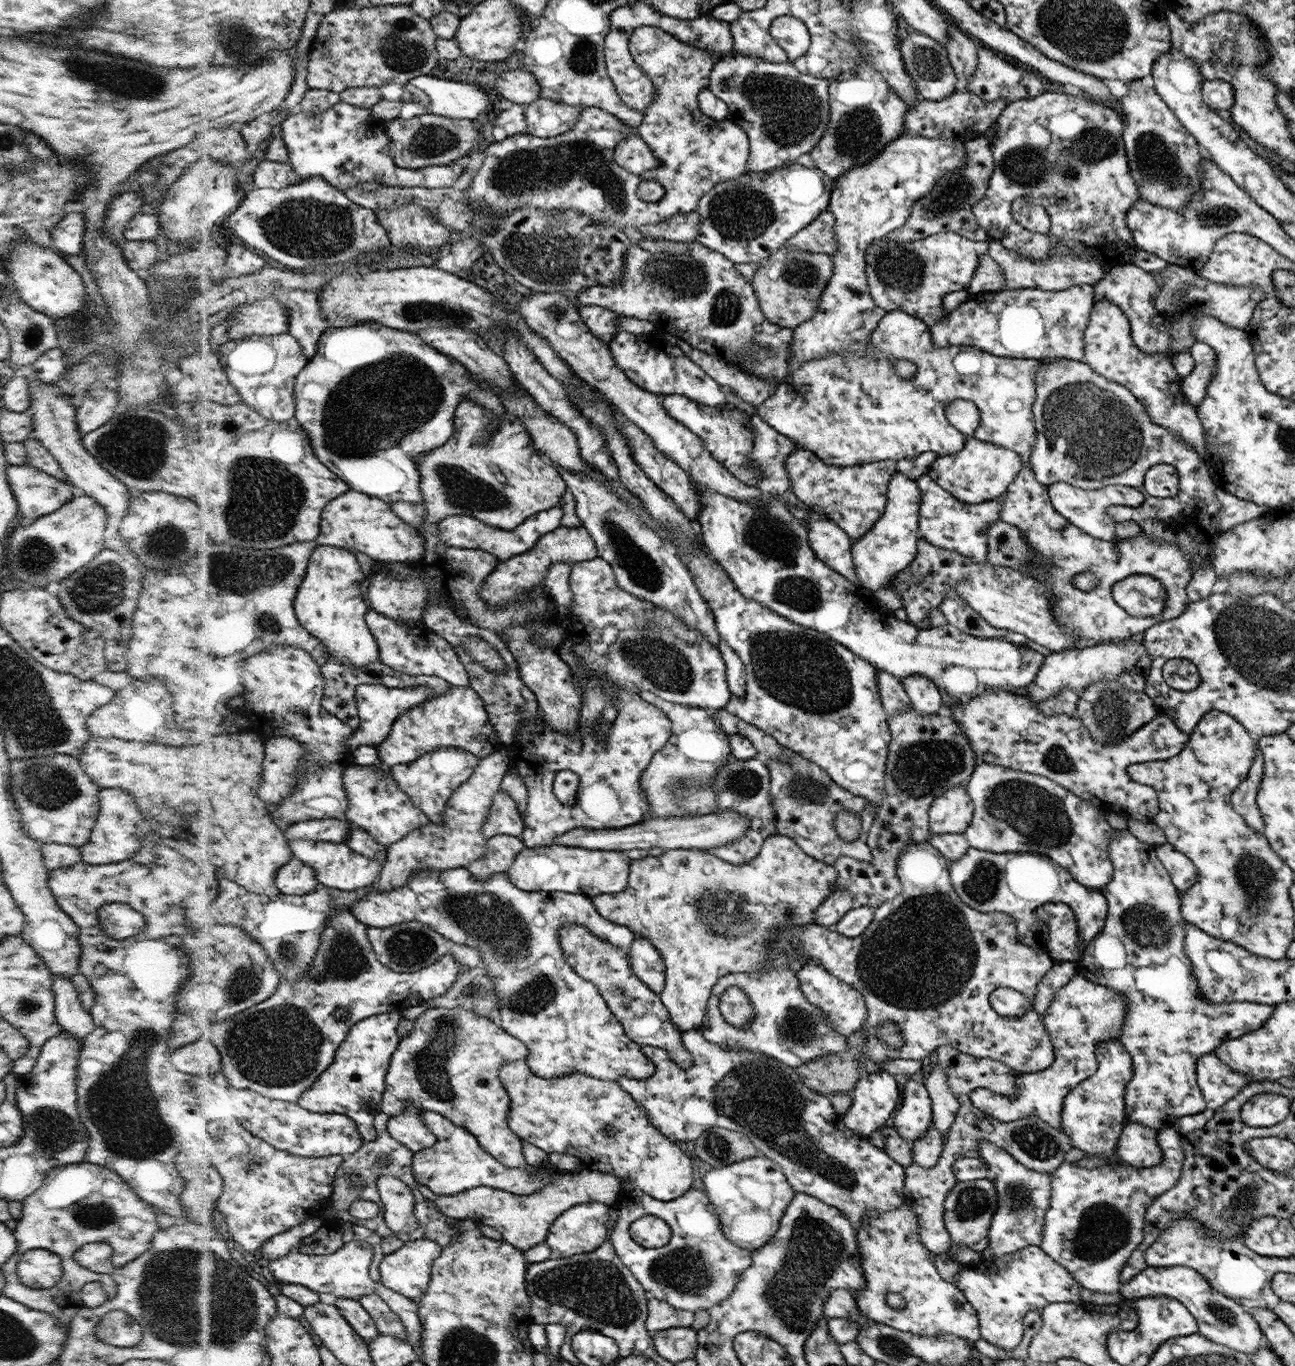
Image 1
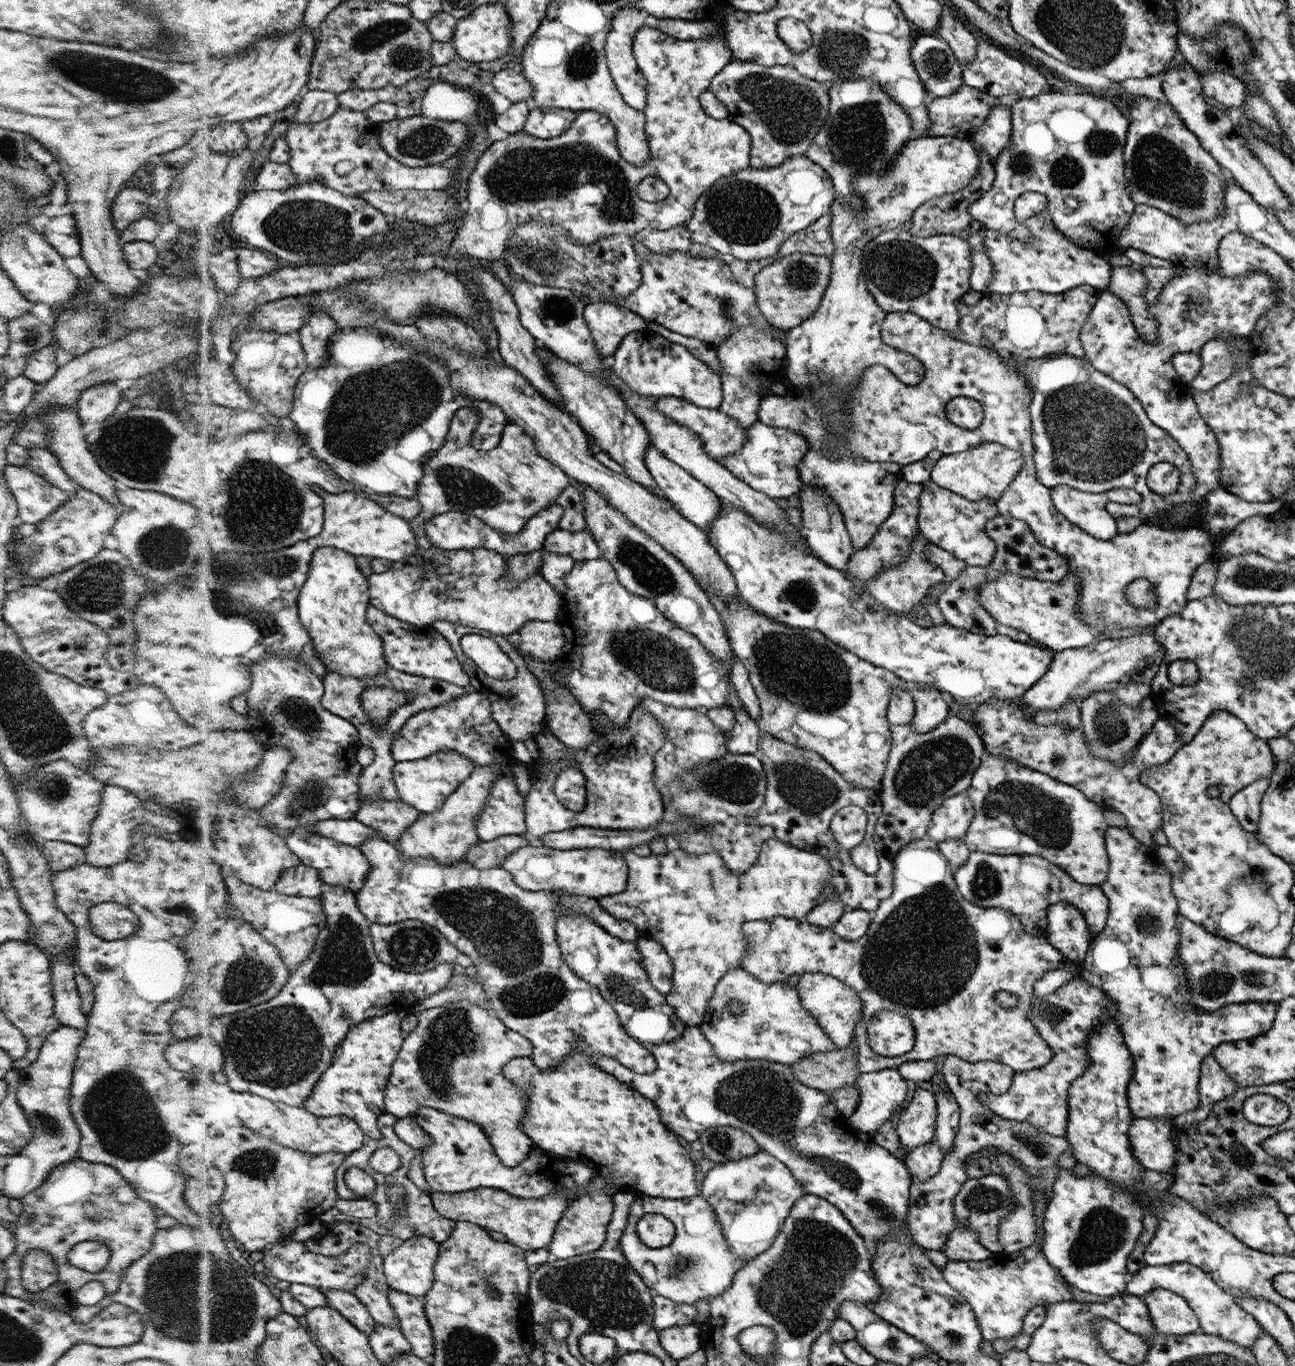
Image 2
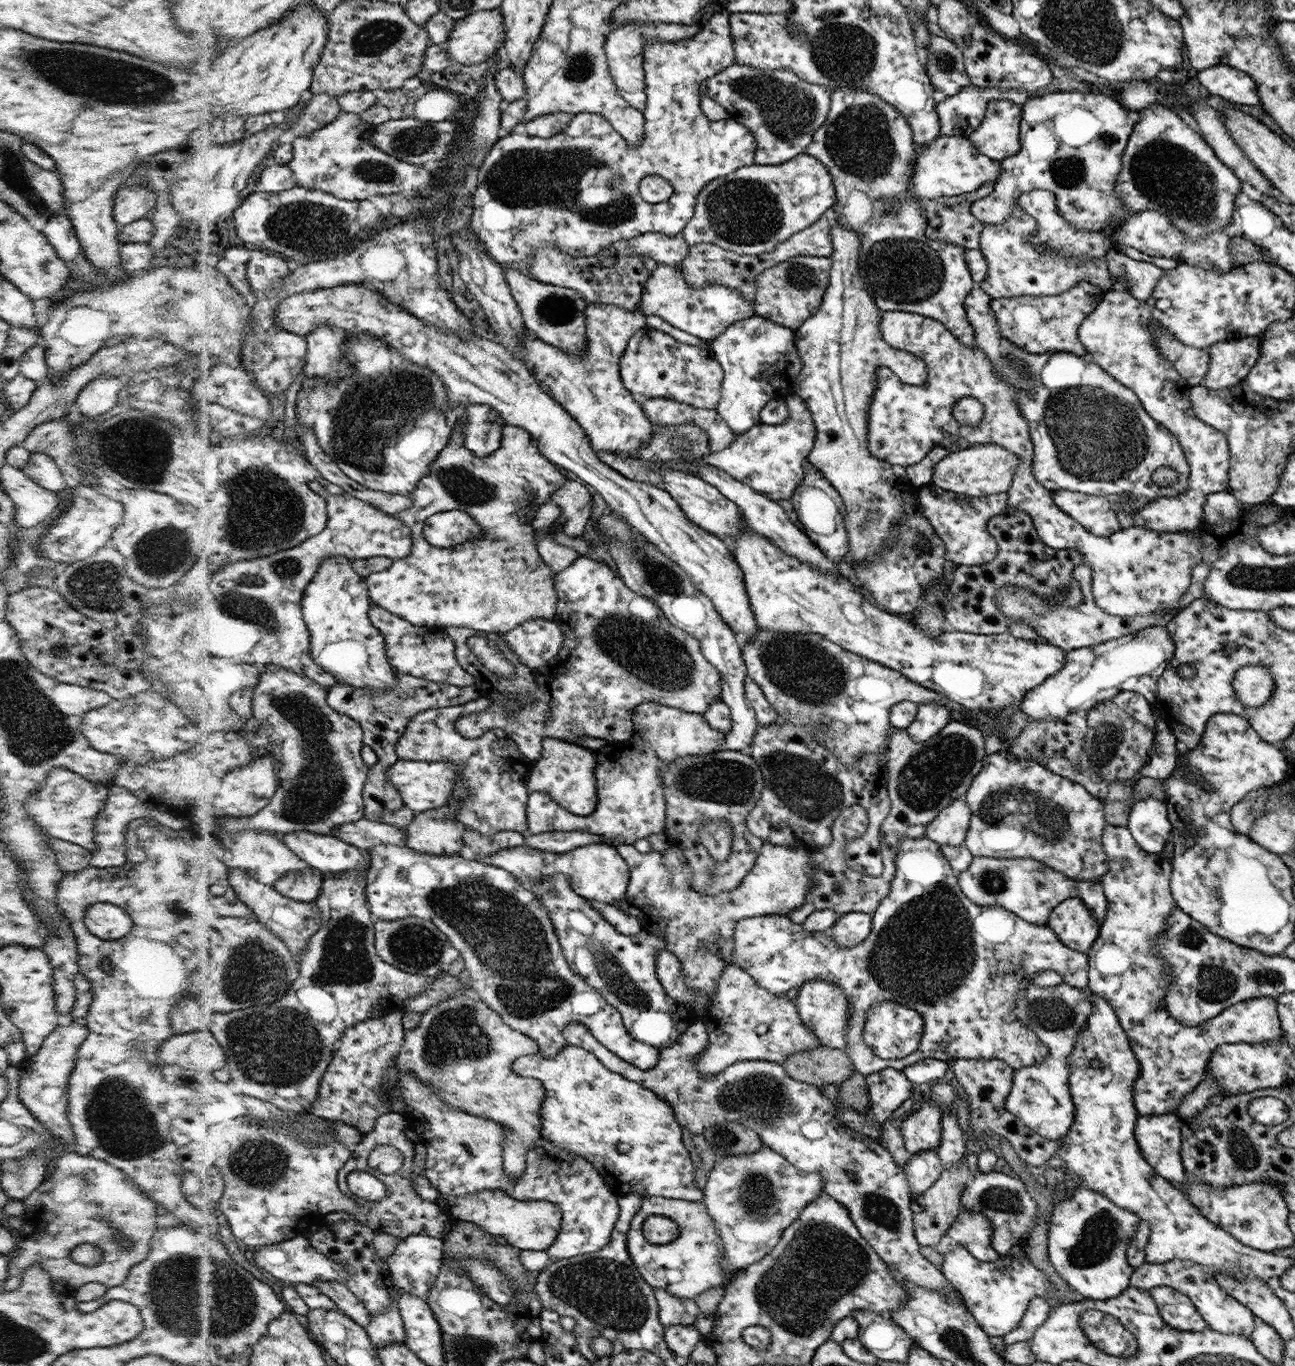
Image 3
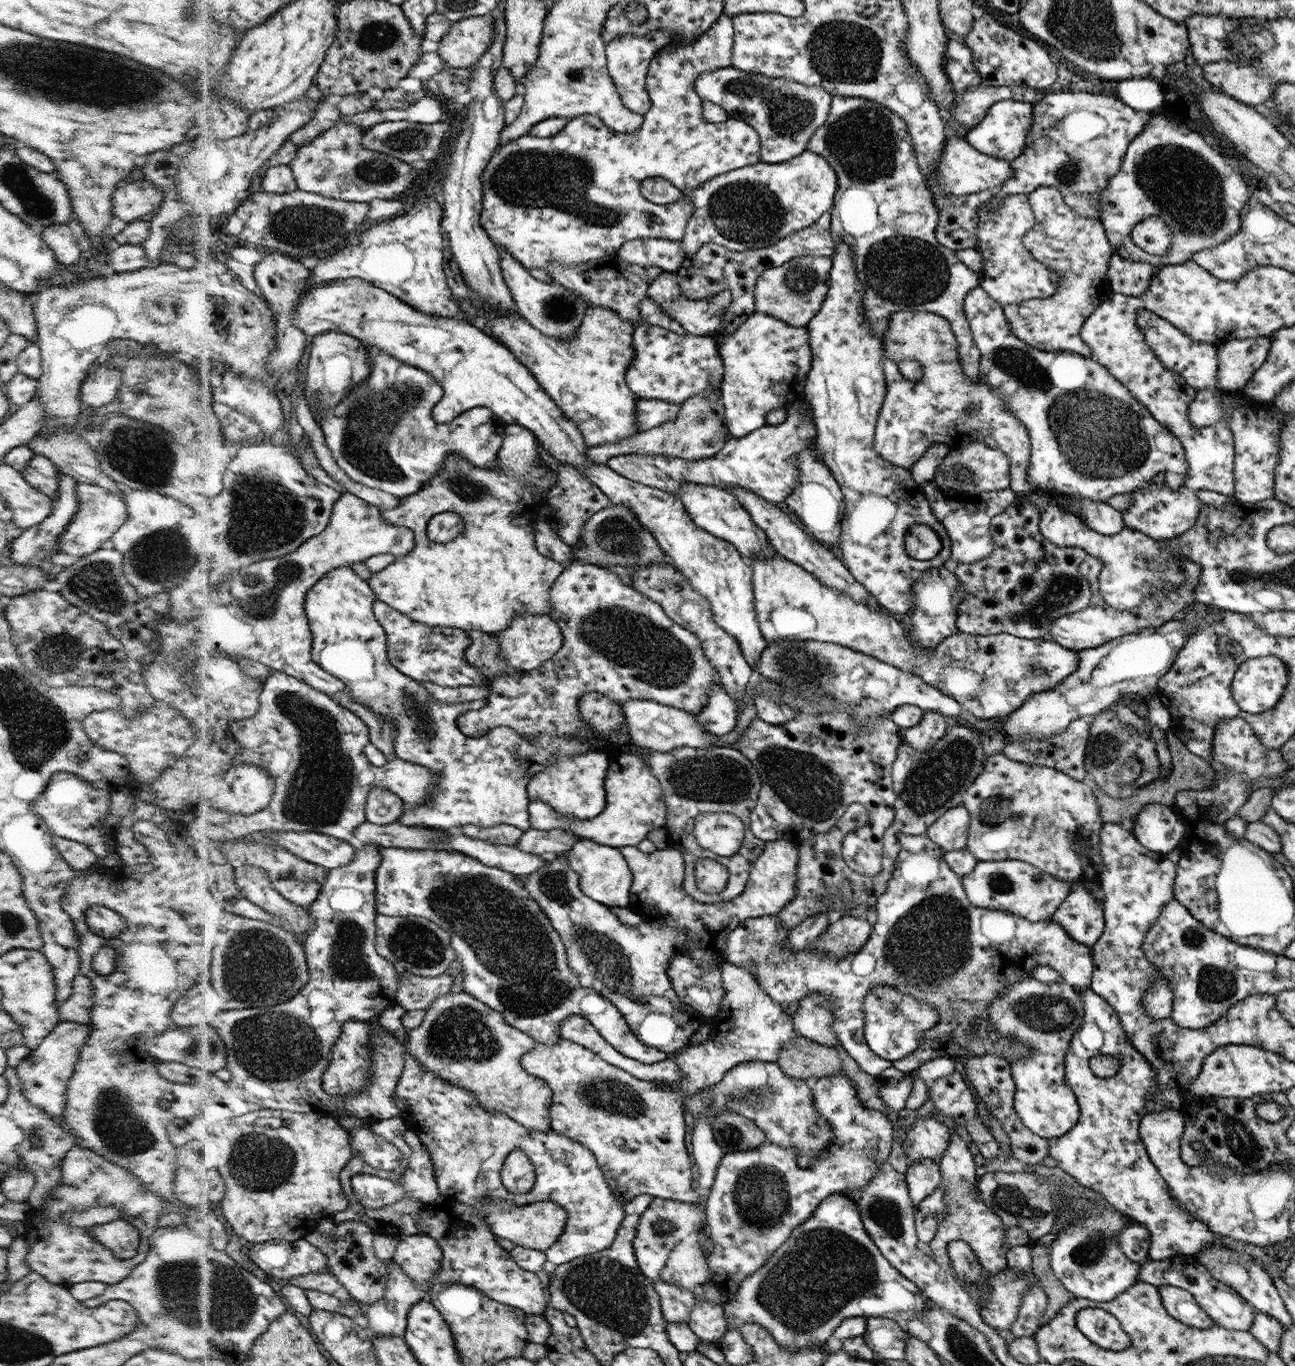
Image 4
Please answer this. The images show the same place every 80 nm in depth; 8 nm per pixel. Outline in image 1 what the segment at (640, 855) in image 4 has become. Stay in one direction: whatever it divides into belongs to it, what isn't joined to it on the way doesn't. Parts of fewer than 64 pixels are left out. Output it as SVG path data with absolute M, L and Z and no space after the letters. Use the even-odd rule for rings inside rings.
M771 834L762 845L760 852L746 864L730 864L723 857L717 856L712 852L703 851L702 849L672 849L664 851L659 857L648 855L644 859L633 860L630 862L630 878L627 880L627 888L620 893L610 895L596 895L592 898L592 904L598 911L616 924L627 925L636 937L645 938L651 941L659 952L663 955L666 963L666 988L660 993L662 1001L670 1012L671 1020L682 1030L698 1029L702 1026L707 1016L708 1003L714 994L715 984L727 974L736 974L737 972L756 972L765 966L768 960L773 958L771 952L771 943L773 940L773 931L780 926L804 926L805 924L815 924L815 911L822 906L823 902L830 898L834 893L835 883L838 881L839 871L834 865L826 864L822 860L816 860L809 853L796 844L792 837L780 834Z

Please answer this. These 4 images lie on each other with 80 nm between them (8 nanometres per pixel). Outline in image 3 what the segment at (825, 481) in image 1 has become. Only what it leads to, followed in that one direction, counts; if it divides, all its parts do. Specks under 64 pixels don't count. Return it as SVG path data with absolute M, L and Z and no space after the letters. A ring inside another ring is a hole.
M940 136L924 148L917 146L916 174L911 179L911 192L920 203L943 197L974 194L984 183L994 183L1003 174L1000 162L984 156L966 137ZM834 220L832 223L831 236L834 240L834 254L831 256L830 286L826 289L826 294L823 296L822 306L819 307L819 310L816 311L810 319L806 320L802 326L795 329L795 332L798 333L798 340L796 340L796 343L798 343L799 356L802 356L803 361L802 372L796 376L796 394L803 397L806 401L808 409L815 421L815 429L817 430L816 438L814 438L814 446L812 446L812 450L810 450L808 454L806 465L811 465L816 471L822 473L822 477L824 477L824 479L836 489L838 495L842 498L842 503L844 503L845 506L844 524L849 538L850 555L848 556L848 561L856 571L856 576L861 582L862 587L867 588L868 592L870 592L870 596L872 596L872 598L874 598L883 609L885 608L888 613L895 613L899 616L909 617L919 608L925 588L933 580L944 574L944 562L947 560L947 557L945 556L945 543L943 542L942 537L939 536L939 533L935 532L934 525L930 523L930 520L927 520L926 513L923 512L919 501L918 490L920 490L920 487L911 484L911 481L907 476L906 467L878 460L872 455L870 449L868 449L867 436L868 432L870 432L870 417L872 410L871 400L874 399L875 388L878 387L878 369L887 366L904 383L918 386L927 379L927 366L925 365L925 362L915 354L896 350L883 339L882 311L875 303L875 299L870 291L866 288L865 282L862 278L862 270L859 269L858 252L862 249L863 238L861 234L855 230L849 229L846 225L838 222L838 220ZM919 536L925 536L925 538L929 540L929 546L931 546L931 551L929 553L920 554L918 551L915 551L915 542Z

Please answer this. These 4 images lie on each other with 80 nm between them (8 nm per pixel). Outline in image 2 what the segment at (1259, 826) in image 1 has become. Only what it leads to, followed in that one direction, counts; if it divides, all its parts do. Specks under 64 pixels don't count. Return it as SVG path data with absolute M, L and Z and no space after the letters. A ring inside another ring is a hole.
M1262 777L1236 792L1231 799L1232 812L1239 823L1248 831L1255 832L1261 815L1261 800L1269 785L1269 778Z

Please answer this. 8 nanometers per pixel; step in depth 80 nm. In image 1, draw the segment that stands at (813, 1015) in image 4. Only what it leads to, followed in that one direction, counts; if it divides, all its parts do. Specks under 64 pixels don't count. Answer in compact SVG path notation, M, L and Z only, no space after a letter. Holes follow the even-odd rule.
M811 960L806 966L798 967L797 973L803 995L813 1005L827 1013L828 1018L832 1021L832 1026L840 1034L850 1037L867 1022L867 1005L859 989L852 988L833 973L829 973L823 965L819 965L815 960Z

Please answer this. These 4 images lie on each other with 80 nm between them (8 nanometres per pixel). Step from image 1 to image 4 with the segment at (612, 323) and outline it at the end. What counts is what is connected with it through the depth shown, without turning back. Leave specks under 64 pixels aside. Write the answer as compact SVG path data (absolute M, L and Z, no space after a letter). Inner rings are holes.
M484 304L485 316L491 321L495 338L511 349L521 363L527 367L559 406L564 416L570 417L580 428L588 448L618 442L631 434L639 432L636 416L637 397L627 384L627 370L635 359L634 332L635 324L624 320L612 309L588 306L579 330L570 340L546 336L535 325L522 318L518 311L497 312L489 304Z

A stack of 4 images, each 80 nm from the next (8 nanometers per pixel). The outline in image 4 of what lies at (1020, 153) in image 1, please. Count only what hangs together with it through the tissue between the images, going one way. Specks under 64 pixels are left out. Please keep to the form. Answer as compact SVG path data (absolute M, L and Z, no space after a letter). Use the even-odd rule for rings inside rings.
M1069 91L1048 93L1042 100L1034 104L1034 116L1031 122L1032 132L1028 133L1026 150L1022 156L1010 161L1014 176L1008 179L994 192L994 197L978 208L978 213L996 209L1010 195L1028 195L1042 187L1057 188L1063 194L1064 202L1076 214L1089 218L1099 218L1099 209L1095 208L1094 198L1100 195L1104 188L1122 169L1123 158L1131 143L1144 132L1149 120L1149 112L1132 108L1131 105L1120 102L1120 99L1103 94L1088 94L1087 91Z

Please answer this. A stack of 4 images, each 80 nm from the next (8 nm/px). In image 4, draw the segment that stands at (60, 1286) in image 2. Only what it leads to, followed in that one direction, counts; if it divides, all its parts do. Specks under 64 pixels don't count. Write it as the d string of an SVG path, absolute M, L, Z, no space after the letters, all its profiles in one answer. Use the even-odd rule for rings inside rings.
M76 1144L68 1150L62 1162L62 1177L59 1185L56 1185L49 1192L45 1205L41 1209L30 1209L22 1224L23 1233L29 1236L26 1238L29 1249L25 1263L32 1271L44 1276L48 1282L65 1286L68 1289L71 1284L86 1281L100 1281L107 1285L118 1284L132 1272L133 1268L136 1268L136 1265L144 1262L149 1251L150 1236L154 1234L154 1230L158 1227L160 1215L166 1209L167 1207L161 1196L148 1190L138 1176L132 1175L132 1172L124 1167L110 1163L108 1159L104 1159L104 1156L94 1152L91 1148L84 1148ZM91 1206L113 1206L123 1214L123 1219L127 1220L139 1233L139 1247L136 1256L129 1259L114 1256L112 1251L96 1241L96 1238L88 1232L88 1229L70 1226L69 1212L81 1210L81 1208L90 1208Z

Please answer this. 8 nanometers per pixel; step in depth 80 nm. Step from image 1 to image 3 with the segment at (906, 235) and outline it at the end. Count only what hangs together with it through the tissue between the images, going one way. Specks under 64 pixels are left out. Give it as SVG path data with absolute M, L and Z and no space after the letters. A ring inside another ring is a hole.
M984 183L979 191L974 194L964 194L960 196L943 197L924 202L925 210L927 210L927 226L926 235L930 240L946 241L954 243L956 246L965 249L978 249L980 242L980 233L984 228L984 223L980 222L970 211L970 206L976 200L986 198L988 194L994 192L993 183Z

